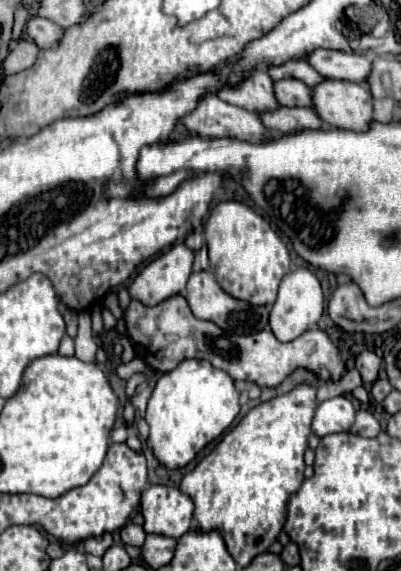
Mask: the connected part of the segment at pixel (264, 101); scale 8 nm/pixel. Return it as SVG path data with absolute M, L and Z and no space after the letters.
M265 70L253 72L247 80L239 84L239 88L223 88L217 92L217 96L233 106L263 114L263 112L275 112L281 108L279 100L275 100L275 88L271 76L267 76Z

